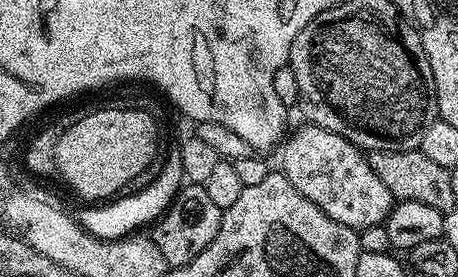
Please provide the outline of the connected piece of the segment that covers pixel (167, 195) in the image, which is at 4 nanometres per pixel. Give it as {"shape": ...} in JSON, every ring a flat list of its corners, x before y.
{"shape":[[171,148,167,159,163,162,163,167,159,170,159,175,148,186,143,186,140,190,132,189,122,196,104,201,102,204,84,205,84,210,78,211,77,214,79,223,90,234,95,234,99,238,125,238,129,234,136,233,140,228,150,227,159,215,171,205,175,195,179,193,179,187,183,181,181,152,177,148]]}

